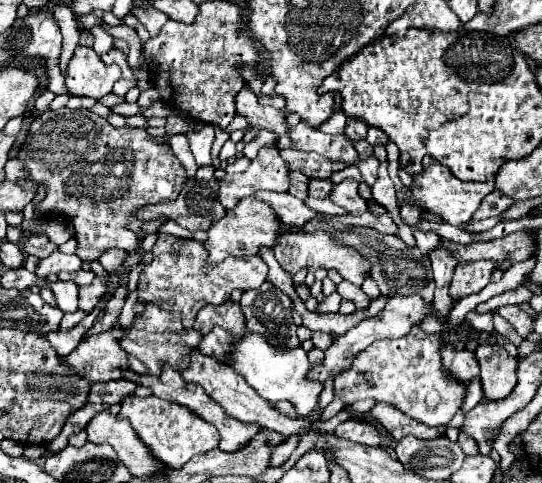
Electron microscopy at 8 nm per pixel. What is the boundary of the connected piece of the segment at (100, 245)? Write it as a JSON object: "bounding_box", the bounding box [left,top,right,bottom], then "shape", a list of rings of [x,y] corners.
{"bounding_box":[17,108,187,262],"shape":[[[61,108],[57,112],[51,110],[35,118],[17,158],[27,166],[31,180],[45,184],[47,188],[45,200],[35,208],[37,216],[45,216],[47,212],[63,212],[77,230],[77,256],[83,262],[97,260],[107,248],[121,248],[133,254],[140,237],[133,231],[125,230],[125,226],[133,220],[133,212],[147,204],[175,200],[187,180],[183,164],[177,160],[171,146],[163,138],[149,136],[145,128],[113,128],[105,118],[83,108]]]}

